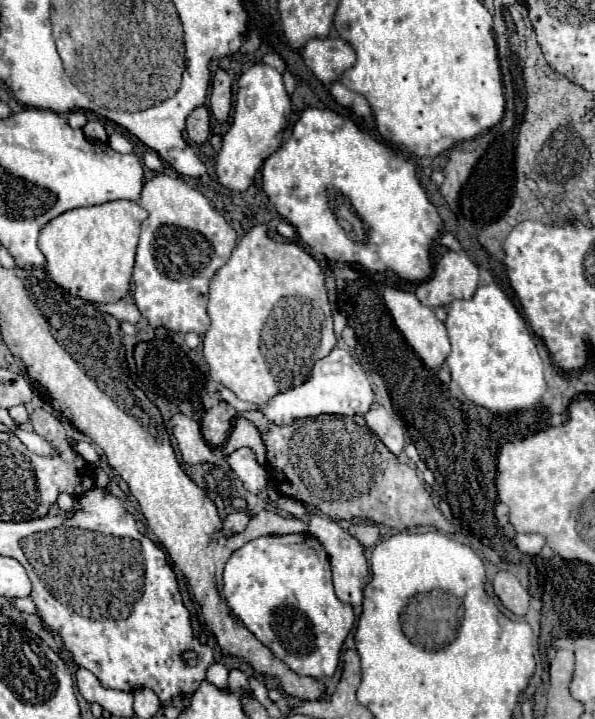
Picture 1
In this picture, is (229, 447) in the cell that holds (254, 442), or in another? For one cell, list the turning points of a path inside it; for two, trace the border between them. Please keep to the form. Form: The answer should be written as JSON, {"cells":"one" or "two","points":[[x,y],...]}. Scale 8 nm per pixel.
{"cells":"one","points":[[231,444]]}

